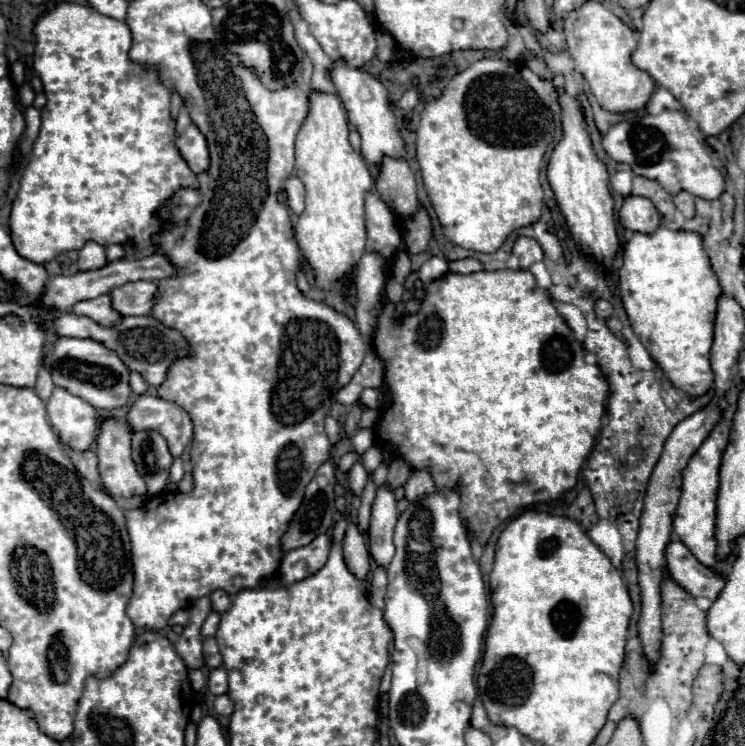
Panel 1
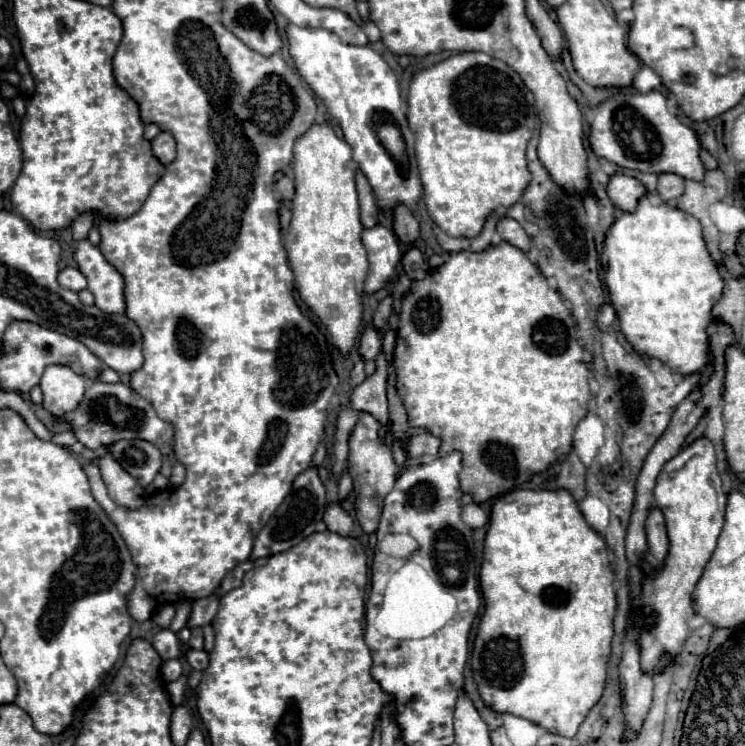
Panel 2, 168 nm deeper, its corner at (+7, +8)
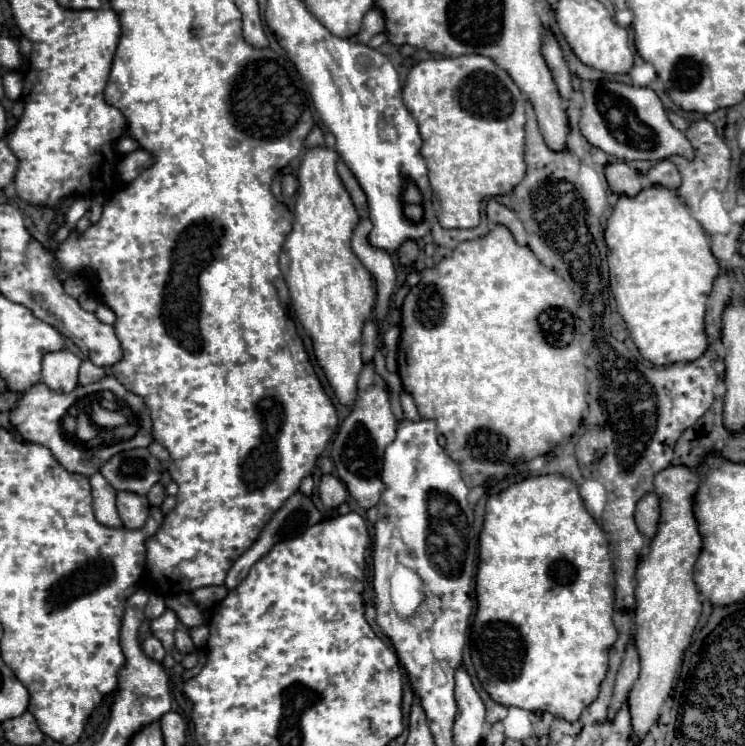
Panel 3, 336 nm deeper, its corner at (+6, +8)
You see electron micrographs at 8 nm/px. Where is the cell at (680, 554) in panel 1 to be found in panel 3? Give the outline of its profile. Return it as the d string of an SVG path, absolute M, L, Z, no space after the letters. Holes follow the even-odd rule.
M650 492L636 506L636 524L648 542L654 538L654 534L658 530L658 522L660 522L658 498L654 492Z

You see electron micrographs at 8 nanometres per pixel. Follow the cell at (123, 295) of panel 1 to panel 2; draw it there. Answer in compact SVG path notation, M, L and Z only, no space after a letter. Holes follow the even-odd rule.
M87 238L79 240L73 250L73 260L87 278L87 290L95 296L95 306L109 314L123 314L123 278L109 262L105 262L99 248Z

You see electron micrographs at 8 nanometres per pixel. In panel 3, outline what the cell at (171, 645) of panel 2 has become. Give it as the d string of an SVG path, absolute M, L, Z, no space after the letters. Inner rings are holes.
M154 636L146 638L146 640L142 642L142 648L144 648L146 656L150 656L152 660L158 660L158 662L162 662L162 660L164 660L164 656L166 656L166 650L164 650L162 642L160 642L158 638L154 638Z

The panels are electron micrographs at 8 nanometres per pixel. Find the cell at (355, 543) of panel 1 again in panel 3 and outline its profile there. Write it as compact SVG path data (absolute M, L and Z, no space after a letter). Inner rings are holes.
M330 474L322 476L322 482L318 486L318 496L328 510L336 510L346 500L346 486Z

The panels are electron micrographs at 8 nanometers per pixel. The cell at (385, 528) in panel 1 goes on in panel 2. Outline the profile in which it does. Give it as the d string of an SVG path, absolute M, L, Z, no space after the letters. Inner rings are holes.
M361 412L357 418L357 424L349 436L349 456L345 464L347 472L353 478L353 490L357 494L355 498L355 510L357 510L357 520L365 534L377 532L379 526L379 516L383 508L383 498L393 490L395 484L395 474L397 474L397 464L391 456L391 446L387 444L385 438L381 438L381 424L377 418L373 418L367 412Z

